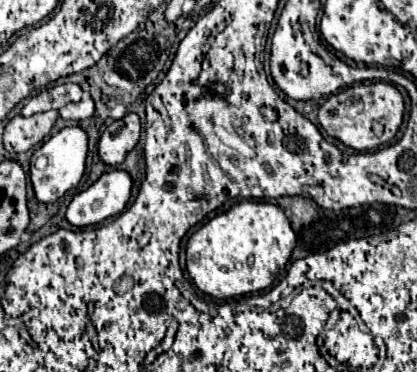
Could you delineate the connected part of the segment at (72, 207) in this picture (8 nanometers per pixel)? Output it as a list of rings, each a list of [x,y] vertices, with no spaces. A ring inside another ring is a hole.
[[[124,170],[102,174],[88,190],[76,194],[66,210],[66,220],[74,228],[96,226],[110,216],[120,214],[130,200],[132,178]]]

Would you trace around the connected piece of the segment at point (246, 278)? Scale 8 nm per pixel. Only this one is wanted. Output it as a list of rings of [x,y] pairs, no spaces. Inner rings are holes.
[[[240,202],[234,204],[228,212],[218,214],[210,222],[206,222],[198,232],[194,232],[186,244],[186,270],[192,282],[204,292],[214,298],[234,298],[244,296],[250,292],[266,290],[280,274],[282,268],[286,268],[290,254],[296,246],[296,234],[290,228],[290,222],[282,208],[268,204],[268,202]]]

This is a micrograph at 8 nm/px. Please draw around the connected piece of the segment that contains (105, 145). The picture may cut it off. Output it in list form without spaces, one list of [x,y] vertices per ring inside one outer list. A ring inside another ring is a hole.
[[[126,114],[114,120],[100,136],[98,156],[106,166],[118,166],[126,160],[126,154],[134,150],[140,140],[140,118],[138,114]]]

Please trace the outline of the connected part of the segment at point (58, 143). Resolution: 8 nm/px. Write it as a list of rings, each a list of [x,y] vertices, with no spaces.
[[[68,126],[48,138],[42,148],[38,148],[30,158],[30,182],[34,188],[34,196],[42,204],[52,204],[58,198],[62,198],[68,190],[76,188],[82,174],[84,174],[84,162],[88,152],[88,136],[78,126]]]

